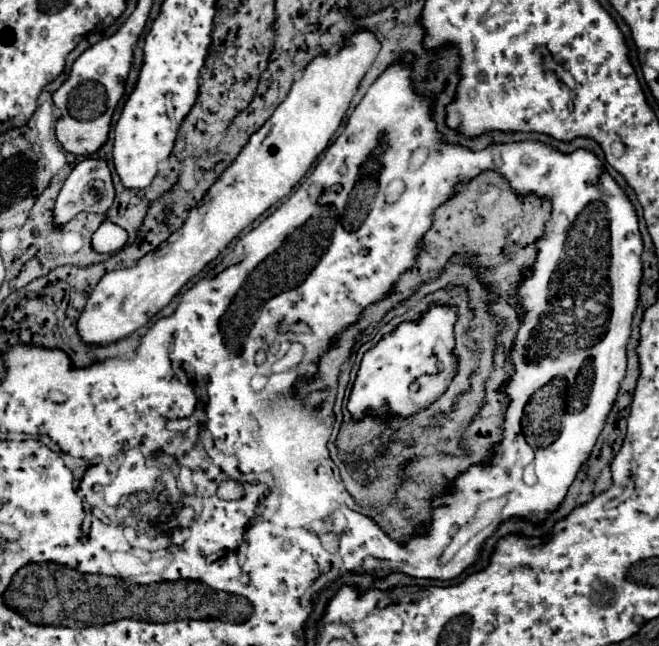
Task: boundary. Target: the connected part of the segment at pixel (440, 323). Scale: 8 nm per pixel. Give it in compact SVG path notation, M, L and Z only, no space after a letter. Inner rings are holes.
M434 304L418 322L400 322L376 346L366 350L346 404L352 420L364 420L366 416L374 416L380 422L410 418L440 398L458 370L458 358L452 354L456 320L456 306Z

